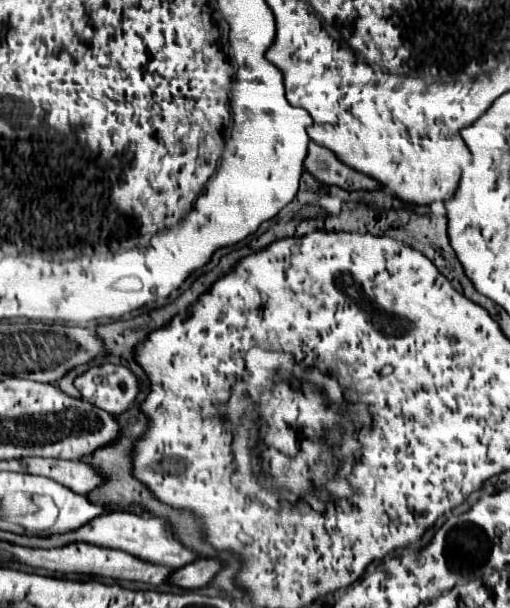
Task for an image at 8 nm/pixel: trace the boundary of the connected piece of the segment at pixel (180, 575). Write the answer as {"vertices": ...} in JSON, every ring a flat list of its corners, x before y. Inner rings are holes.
{"vertices":[[198,558,178,570,174,570,168,578,170,584,174,586,180,586,184,590,196,590,196,588,202,588,206,586,212,576,220,570,220,562,218,560,204,560,204,558]]}

